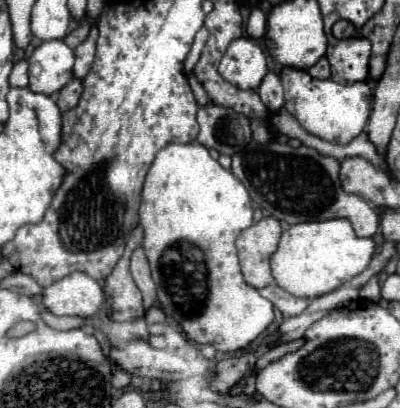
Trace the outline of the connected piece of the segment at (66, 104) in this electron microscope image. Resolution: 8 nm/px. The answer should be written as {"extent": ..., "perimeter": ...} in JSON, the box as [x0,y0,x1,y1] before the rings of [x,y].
{"extent":[58,80,82,112],"perimeter":[[[72,80],[68,86],[64,86],[58,94],[58,104],[60,108],[66,112],[66,110],[72,110],[78,106],[78,100],[82,96],[82,80]]]}

